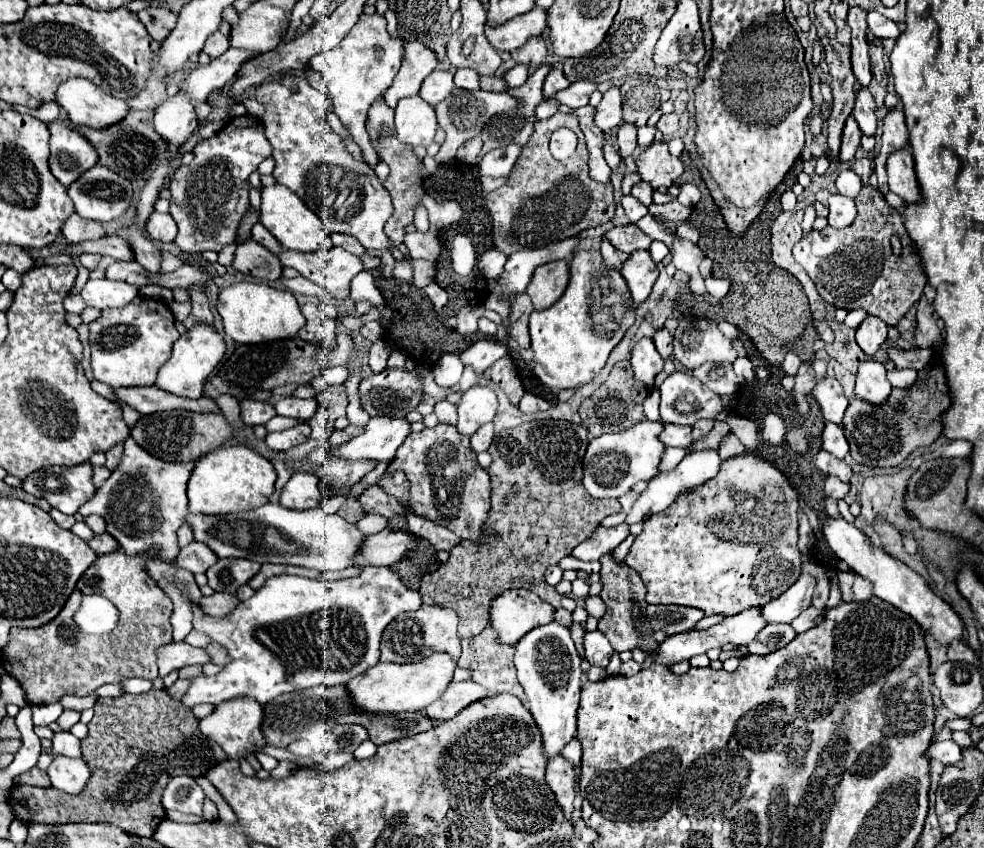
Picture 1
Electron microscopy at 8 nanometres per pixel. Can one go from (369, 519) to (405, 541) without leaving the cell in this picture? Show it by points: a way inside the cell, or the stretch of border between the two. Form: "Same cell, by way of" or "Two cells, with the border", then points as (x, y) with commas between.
Two cells, with the border (366, 536), (375, 533), (380, 533), (381, 531), (383, 531), (383, 529), (386, 529), (389, 526)

